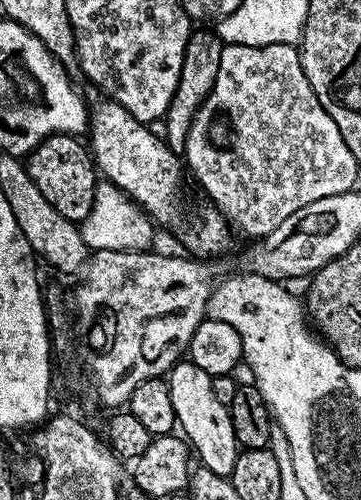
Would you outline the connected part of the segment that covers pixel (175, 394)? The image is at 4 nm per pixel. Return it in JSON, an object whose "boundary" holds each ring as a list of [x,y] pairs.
{"boundary":[[[182,359],[170,370],[168,380],[172,391],[172,411],[176,411],[176,425],[181,436],[188,442],[197,460],[208,467],[208,471],[221,477],[229,477],[236,467],[240,446],[236,431],[232,431],[228,406],[220,403],[220,399],[216,399],[212,392],[212,377],[208,375],[208,371],[196,367],[194,361]]]}

